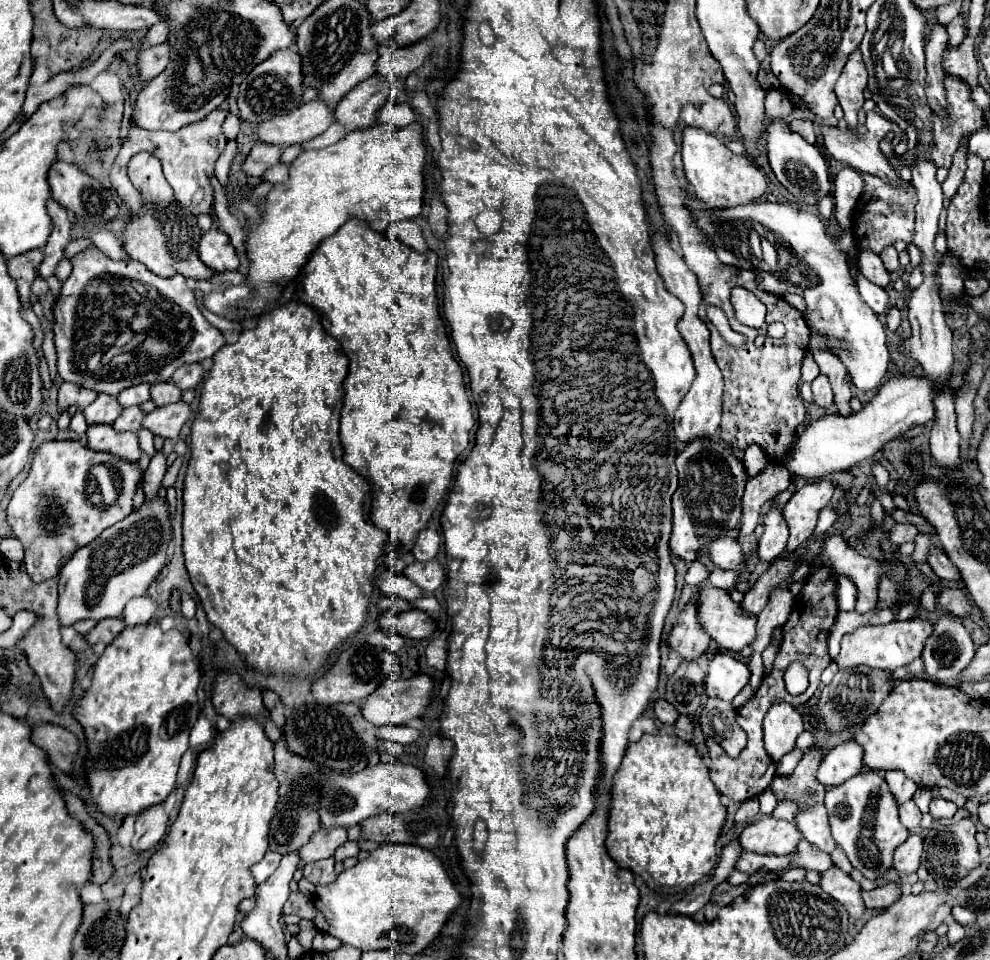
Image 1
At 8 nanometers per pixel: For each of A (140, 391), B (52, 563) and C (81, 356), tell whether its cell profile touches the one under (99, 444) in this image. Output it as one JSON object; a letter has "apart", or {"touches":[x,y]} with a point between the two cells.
{"A":"apart","B":{"touches":[110,453]},"C":"apart"}

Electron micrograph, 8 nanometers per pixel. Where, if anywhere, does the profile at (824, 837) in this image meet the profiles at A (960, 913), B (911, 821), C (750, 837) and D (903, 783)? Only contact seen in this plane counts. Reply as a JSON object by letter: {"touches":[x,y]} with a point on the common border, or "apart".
{"A":"apart","B":"apart","C":{"touches":[799,829]},"D":"apart"}

